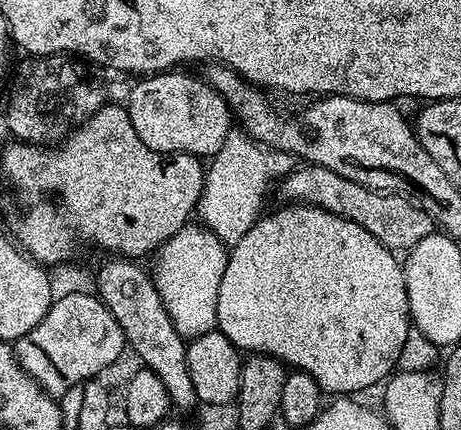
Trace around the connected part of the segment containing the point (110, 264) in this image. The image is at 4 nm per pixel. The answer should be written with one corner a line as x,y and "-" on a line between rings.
112,256
106,260
98,270
94,288
100,301
106,304
122,327
127,347
133,349
143,361
141,363
162,381
175,409
188,410
195,407
196,393
186,364
187,343
174,328
153,277
140,266
141,263
133,259

